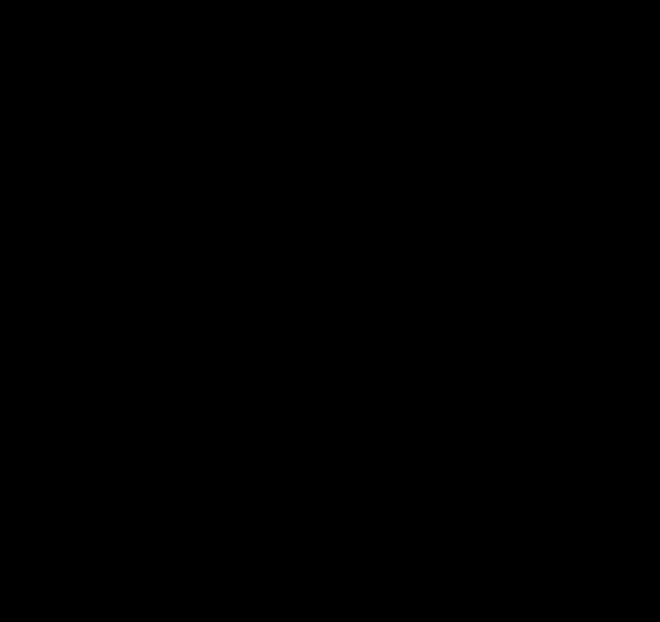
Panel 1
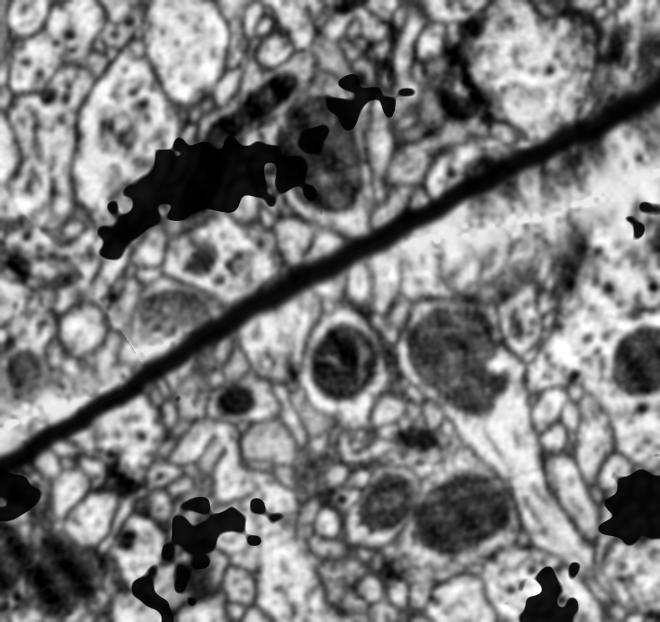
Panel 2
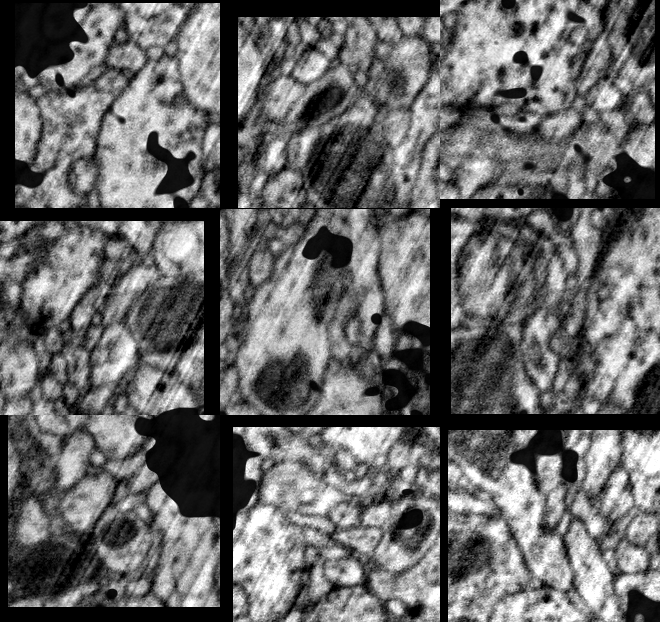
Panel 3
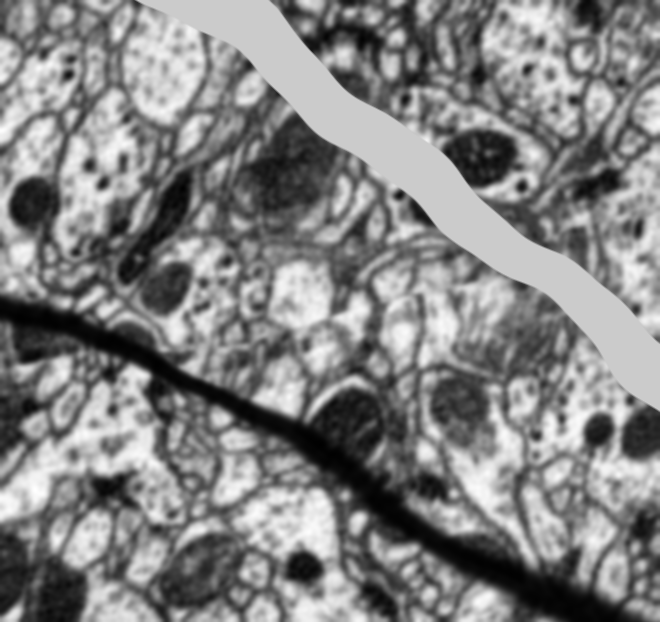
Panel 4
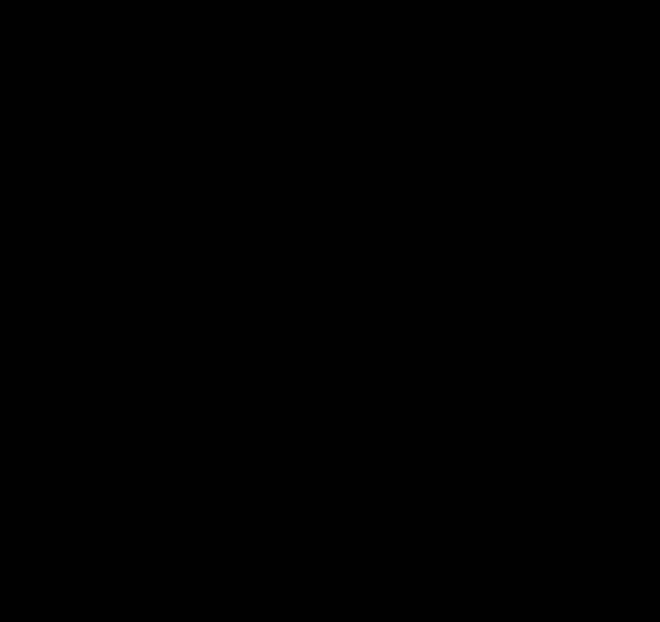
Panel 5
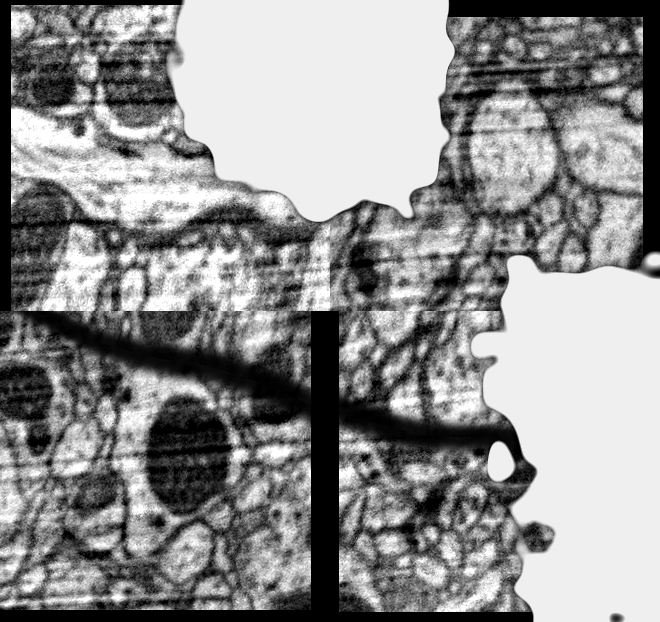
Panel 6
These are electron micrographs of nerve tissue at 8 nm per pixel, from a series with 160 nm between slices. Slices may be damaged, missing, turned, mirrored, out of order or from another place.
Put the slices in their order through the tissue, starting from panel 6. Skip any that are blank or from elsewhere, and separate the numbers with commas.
6, 3, 2, 4

